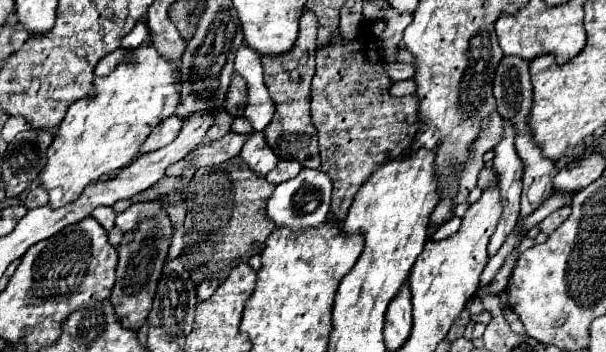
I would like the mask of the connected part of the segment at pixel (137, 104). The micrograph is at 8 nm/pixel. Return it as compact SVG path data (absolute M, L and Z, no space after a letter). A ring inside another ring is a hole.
M148 31L148 37L142 41L142 45L132 49L132 53L128 53L126 59L108 77L94 79L92 95L86 99L78 99L74 105L70 105L66 117L58 125L56 137L48 149L48 163L40 173L40 183L42 187L46 187L52 207L74 203L86 185L98 181L102 175L110 175L118 169L128 167L128 163L132 163L140 155L144 139L160 121L170 117L182 101L180 91L174 87L174 83L180 81L178 71L180 63L170 63L168 59L164 59L154 47L152 33Z

